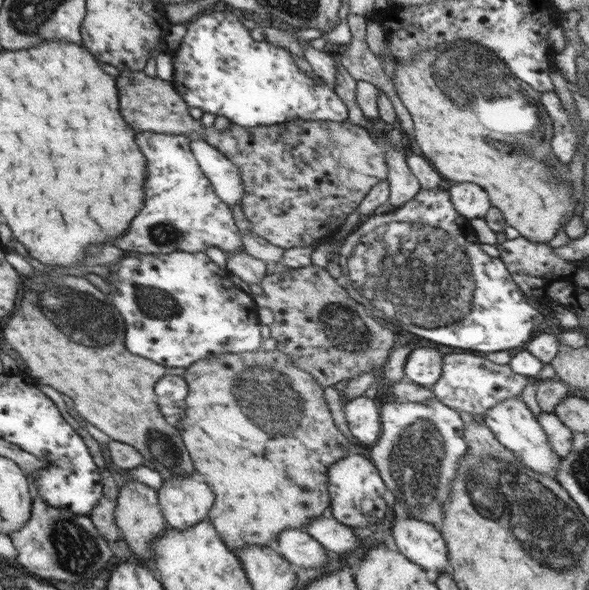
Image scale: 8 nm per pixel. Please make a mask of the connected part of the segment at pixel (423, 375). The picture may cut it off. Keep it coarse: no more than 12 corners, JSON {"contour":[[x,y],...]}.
{"contour":[[412,349],[404,374],[413,383],[432,386],[441,377],[437,349]]}

